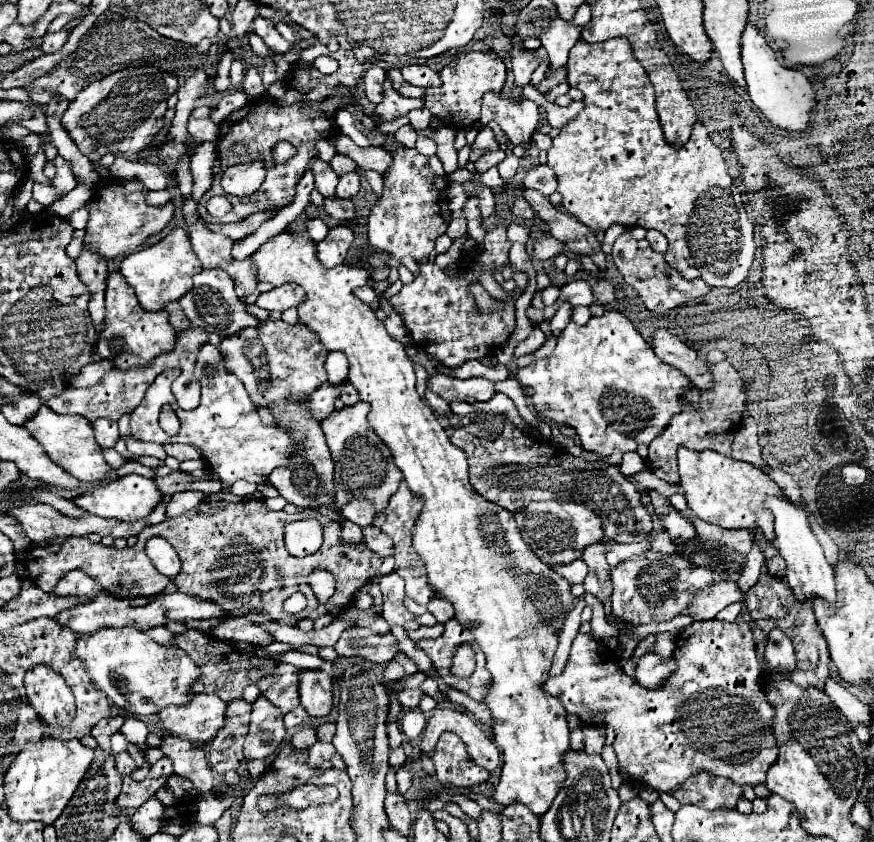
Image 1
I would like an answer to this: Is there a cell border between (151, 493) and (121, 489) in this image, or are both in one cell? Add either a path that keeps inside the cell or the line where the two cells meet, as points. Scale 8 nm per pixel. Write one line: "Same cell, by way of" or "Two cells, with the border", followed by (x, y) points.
Same cell, by way of (128, 498)

